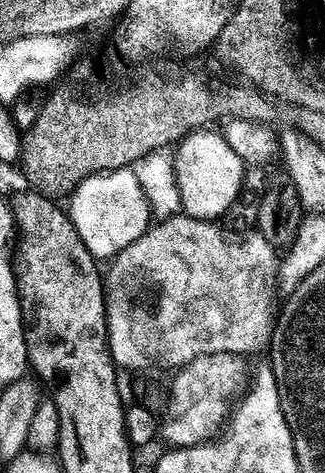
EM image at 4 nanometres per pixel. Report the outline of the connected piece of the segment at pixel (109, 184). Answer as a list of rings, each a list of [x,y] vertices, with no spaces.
[[[129,171],[111,172],[95,179],[93,182],[87,182],[80,185],[68,200],[69,225],[79,237],[81,245],[86,246],[90,255],[98,260],[113,259],[123,250],[121,243],[100,242],[93,234],[93,224],[100,228],[103,224],[114,225],[116,233],[126,234],[125,241],[132,244],[140,239],[151,227],[150,208],[146,202],[147,195],[144,189],[135,181],[135,177]]]

